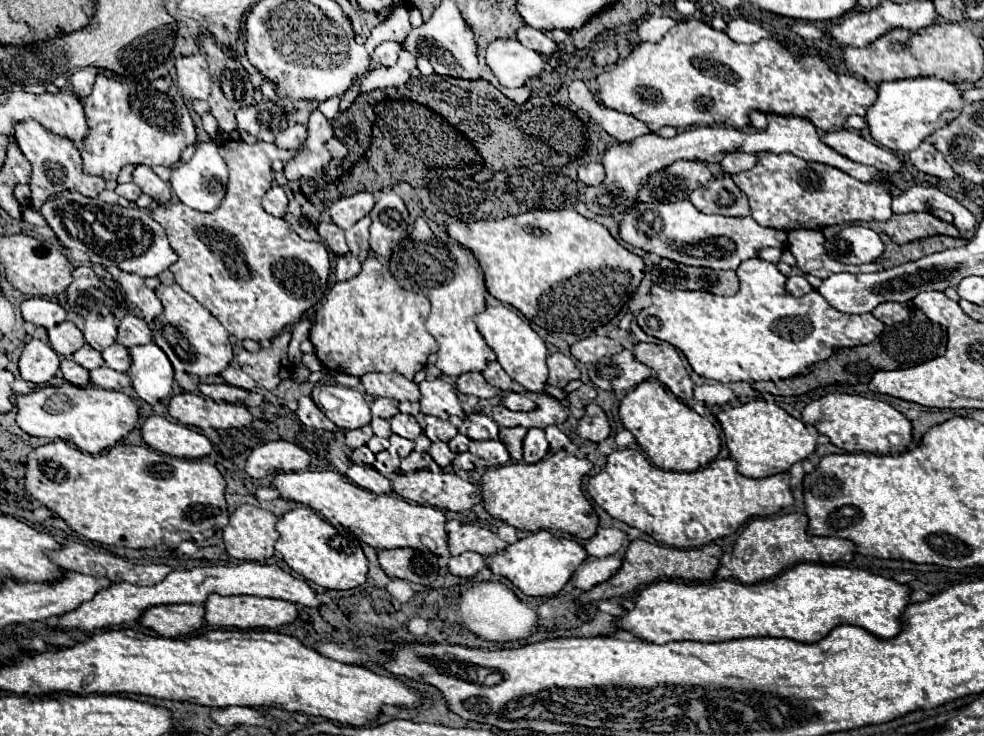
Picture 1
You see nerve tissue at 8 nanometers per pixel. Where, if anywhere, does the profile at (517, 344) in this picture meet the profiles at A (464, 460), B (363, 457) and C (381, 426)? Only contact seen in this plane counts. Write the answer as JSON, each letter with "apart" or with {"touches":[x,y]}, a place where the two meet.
{"A":"apart","B":"apart","C":"apart"}

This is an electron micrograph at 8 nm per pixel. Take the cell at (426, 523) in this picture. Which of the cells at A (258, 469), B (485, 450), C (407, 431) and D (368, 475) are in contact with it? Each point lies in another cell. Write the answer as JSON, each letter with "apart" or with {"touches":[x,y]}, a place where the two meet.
{"A":{"touches":[289,471]},"B":"apart","C":"apart","D":{"touches":[364,487]}}

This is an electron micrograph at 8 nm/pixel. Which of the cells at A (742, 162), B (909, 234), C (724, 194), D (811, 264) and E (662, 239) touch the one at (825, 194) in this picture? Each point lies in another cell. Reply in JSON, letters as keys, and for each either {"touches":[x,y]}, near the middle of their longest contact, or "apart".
{"A":{"touches":[747,169]},"B":{"touches":[875,220]},"C":{"touches":[741,191]},"D":{"touches":[806,228]},"E":{"touches":[766,225]}}

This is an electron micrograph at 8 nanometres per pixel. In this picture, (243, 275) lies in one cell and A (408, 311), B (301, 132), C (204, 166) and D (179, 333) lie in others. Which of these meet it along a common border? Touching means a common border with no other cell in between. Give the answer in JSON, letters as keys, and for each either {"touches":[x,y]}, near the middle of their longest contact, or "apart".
{"A":{"touches":[323,299]},"B":{"touches":[284,148]},"C":{"touches":[224,193]},"D":{"touches":[205,309]}}

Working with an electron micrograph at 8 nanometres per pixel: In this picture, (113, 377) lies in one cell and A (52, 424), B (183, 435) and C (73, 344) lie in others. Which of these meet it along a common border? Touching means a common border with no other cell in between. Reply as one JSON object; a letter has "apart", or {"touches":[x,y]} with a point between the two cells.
{"A":{"touches":[104,387]},"B":"apart","C":"apart"}

